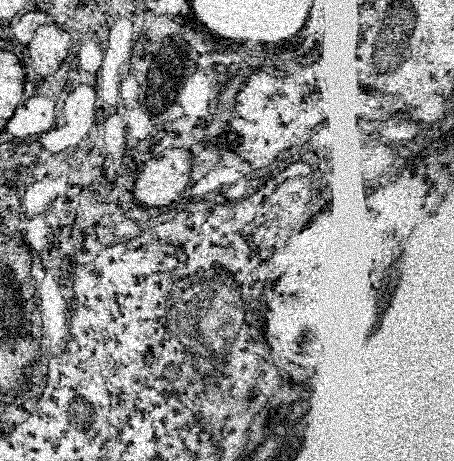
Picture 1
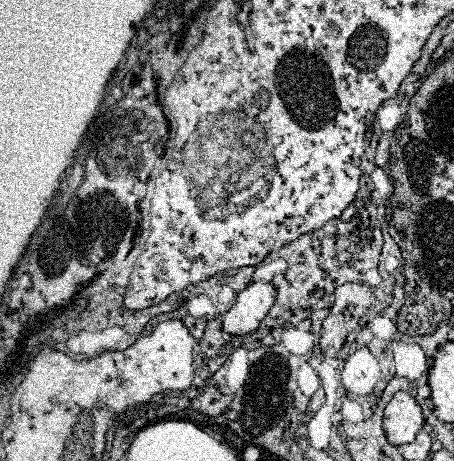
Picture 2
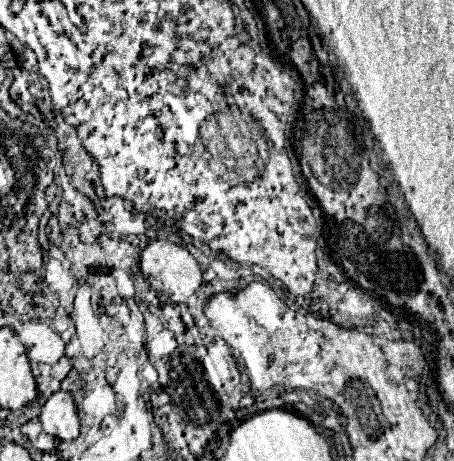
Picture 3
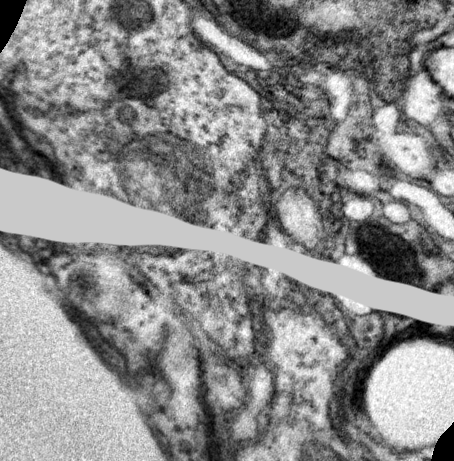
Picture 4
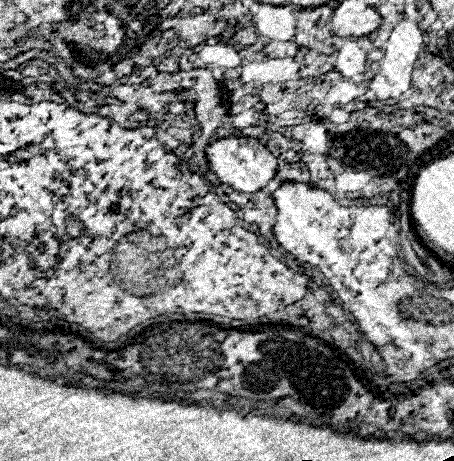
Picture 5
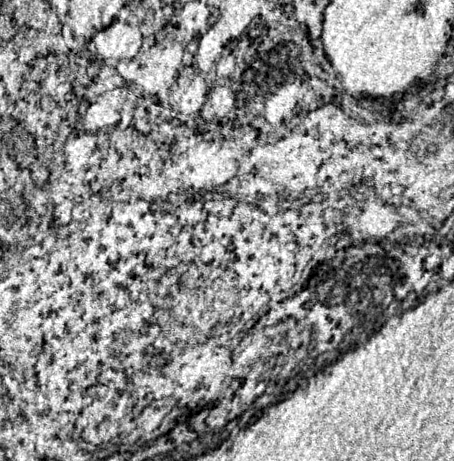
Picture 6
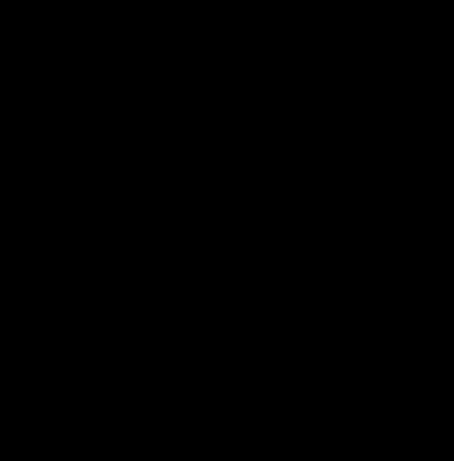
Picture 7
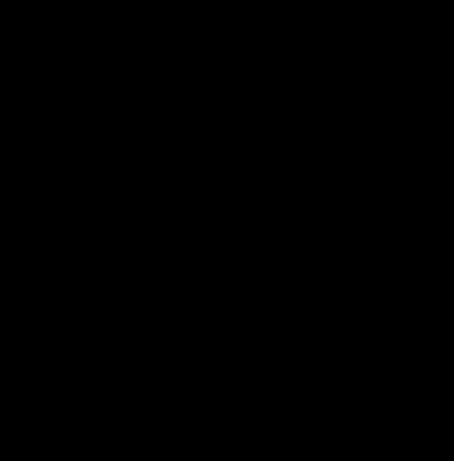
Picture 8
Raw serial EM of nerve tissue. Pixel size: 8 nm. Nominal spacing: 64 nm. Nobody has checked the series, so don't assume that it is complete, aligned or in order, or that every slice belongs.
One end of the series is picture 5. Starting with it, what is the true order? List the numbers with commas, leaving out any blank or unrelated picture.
5, 3, 6, 1, 4, 2

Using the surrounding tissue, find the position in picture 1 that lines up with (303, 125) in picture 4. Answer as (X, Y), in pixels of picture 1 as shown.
(82, 212)

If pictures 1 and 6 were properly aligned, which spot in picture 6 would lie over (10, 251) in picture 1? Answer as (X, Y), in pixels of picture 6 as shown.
(49, 154)

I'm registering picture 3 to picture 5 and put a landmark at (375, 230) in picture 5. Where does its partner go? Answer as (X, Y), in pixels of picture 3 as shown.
(271, 372)

